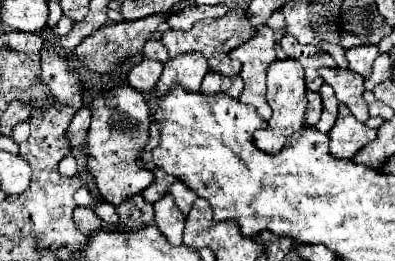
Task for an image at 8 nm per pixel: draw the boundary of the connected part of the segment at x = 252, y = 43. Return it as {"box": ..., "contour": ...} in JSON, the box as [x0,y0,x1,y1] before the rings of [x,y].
{"box":[230,26,276,120],"contour":[[[268,26],[258,28],[248,42],[230,50],[230,58],[242,62],[240,76],[244,80],[244,90],[240,102],[254,106],[264,120],[270,120],[272,108],[266,102],[266,68],[276,60],[274,32]]]}

